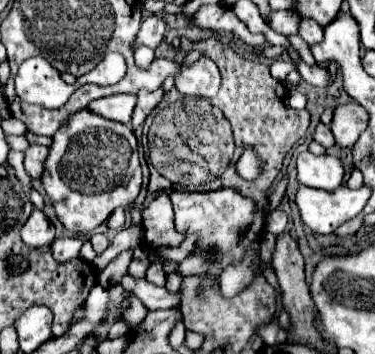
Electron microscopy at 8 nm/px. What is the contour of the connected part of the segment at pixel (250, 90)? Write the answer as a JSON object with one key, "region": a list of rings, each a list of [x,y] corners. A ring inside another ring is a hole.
{"region":[[[183,38],[181,48],[187,50],[187,52],[195,50],[195,48],[201,48],[205,52],[205,56],[211,58],[219,66],[223,84],[221,84],[219,94],[213,98],[213,104],[221,108],[221,112],[225,114],[225,118],[231,124],[236,145],[231,164],[235,166],[245,148],[253,148],[253,152],[257,154],[257,158],[263,164],[261,174],[255,180],[245,180],[245,178],[241,178],[237,174],[237,170],[227,170],[225,184],[235,188],[243,196],[253,198],[257,202],[257,208],[267,216],[269,210],[267,210],[267,194],[265,194],[265,190],[271,186],[271,182],[281,172],[285,154],[291,150],[291,146],[295,142],[299,142],[305,136],[307,126],[309,126],[309,112],[307,110],[293,110],[289,106],[287,88],[281,82],[277,82],[275,78],[271,78],[269,66],[245,60],[243,56],[239,56],[237,52],[233,52],[229,46],[221,44],[219,40],[209,38],[205,42],[193,44],[187,38]],[[275,86],[281,86],[281,96],[277,94]]]}

